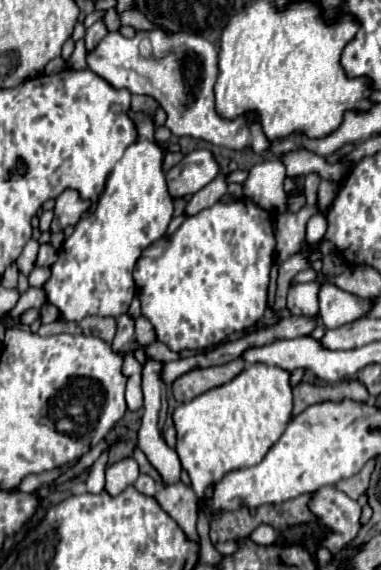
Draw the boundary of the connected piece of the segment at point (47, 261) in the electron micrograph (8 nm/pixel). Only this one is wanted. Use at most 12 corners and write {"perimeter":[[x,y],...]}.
{"perimeter":[[50,244],[38,250],[36,266],[52,266],[56,250]]}

